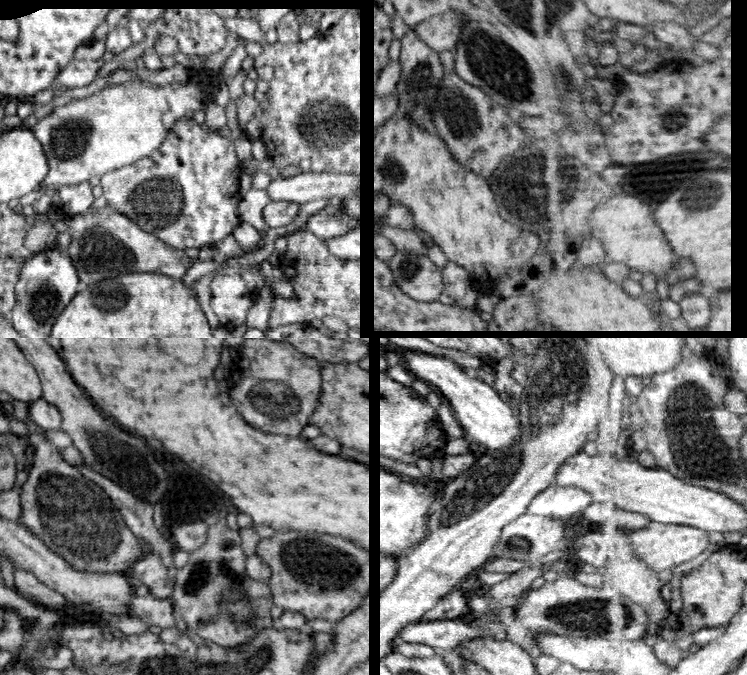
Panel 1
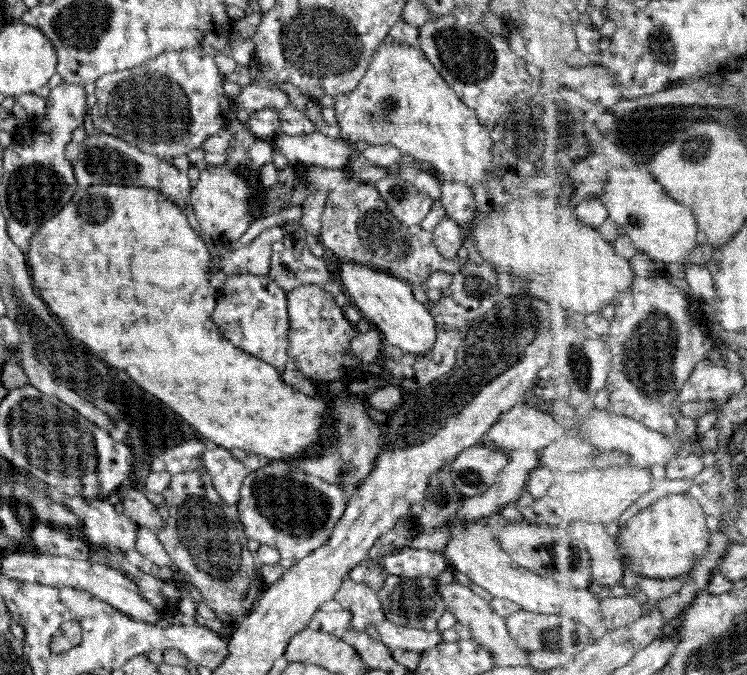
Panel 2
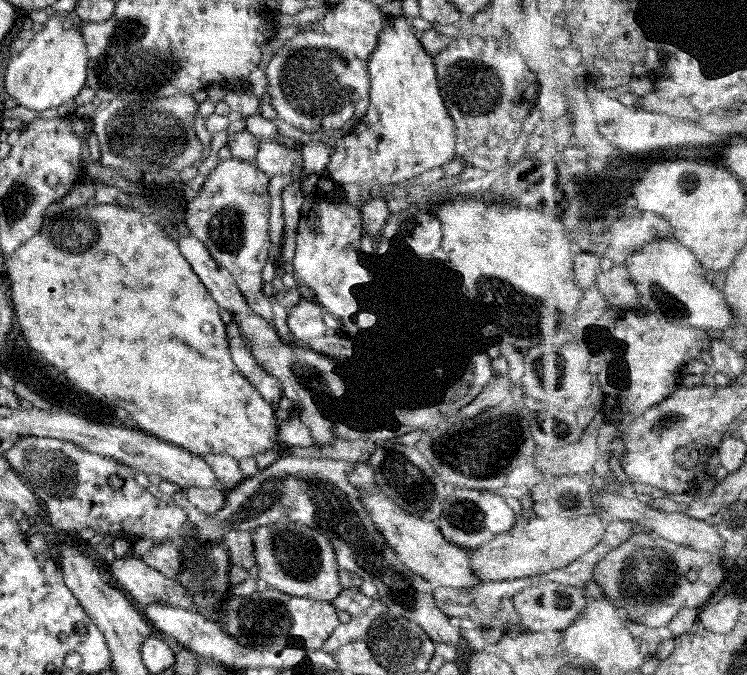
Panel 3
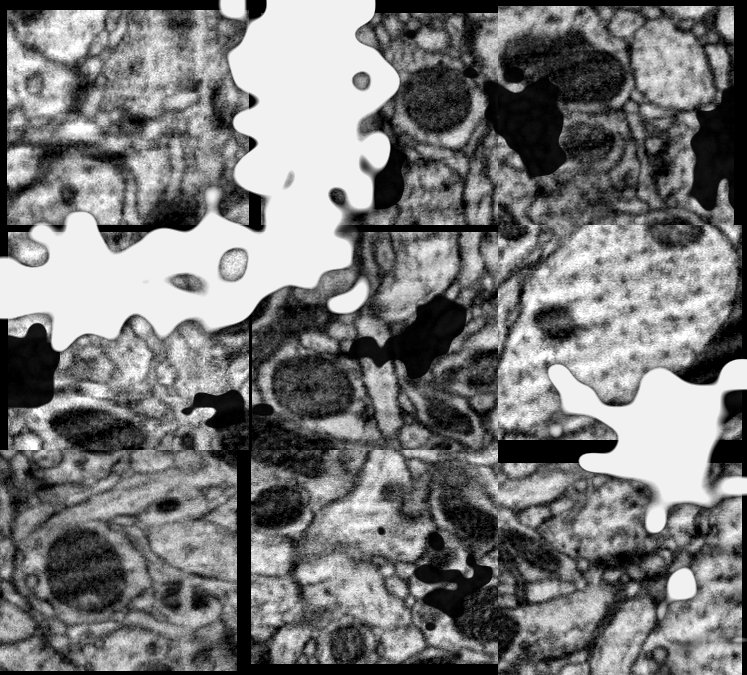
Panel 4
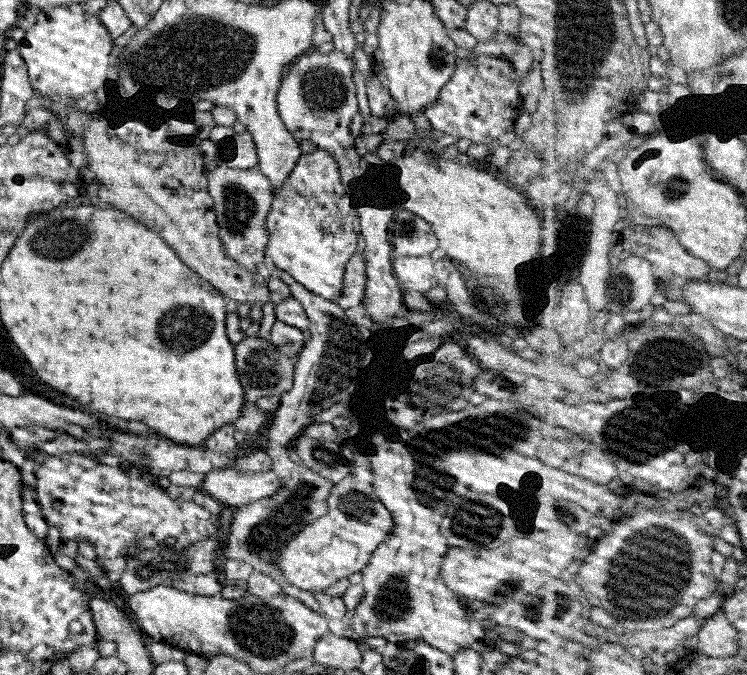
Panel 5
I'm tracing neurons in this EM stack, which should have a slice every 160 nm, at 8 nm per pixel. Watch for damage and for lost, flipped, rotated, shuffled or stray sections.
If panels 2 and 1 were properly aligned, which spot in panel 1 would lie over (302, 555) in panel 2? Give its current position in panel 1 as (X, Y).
(339, 622)

